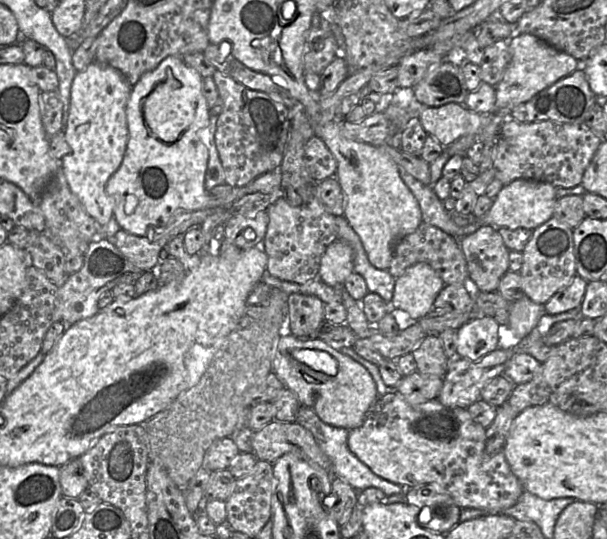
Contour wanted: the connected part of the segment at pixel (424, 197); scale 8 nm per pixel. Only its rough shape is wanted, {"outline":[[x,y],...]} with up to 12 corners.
{"outline":[[402,166],[403,182],[419,204],[422,222],[456,239],[480,227],[457,226],[432,186],[424,185]]}

